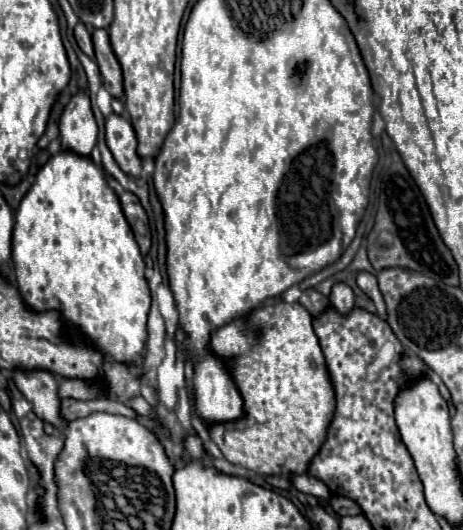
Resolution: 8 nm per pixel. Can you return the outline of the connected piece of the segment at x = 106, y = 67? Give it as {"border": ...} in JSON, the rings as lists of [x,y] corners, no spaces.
{"border":[[[105,29],[93,31],[93,45],[95,45],[95,57],[97,65],[103,75],[103,87],[107,93],[115,99],[123,99],[123,75],[121,75],[121,65],[113,53],[113,47],[109,43],[109,35]]]}

